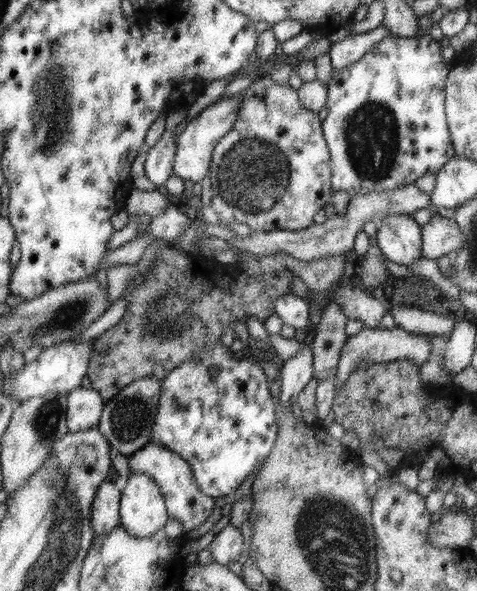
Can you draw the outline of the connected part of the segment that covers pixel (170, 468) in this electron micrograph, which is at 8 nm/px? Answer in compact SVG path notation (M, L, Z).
M149 441L139 451L128 457L128 467L131 473L145 473L149 475L156 485L163 492L164 499L167 500L168 515L175 517L182 523L182 535L187 538L193 529L200 527L202 523L212 515L216 501L214 497L204 495L199 490L199 484L196 483L192 465L184 460L182 456L172 452L170 448L158 445L159 443Z

